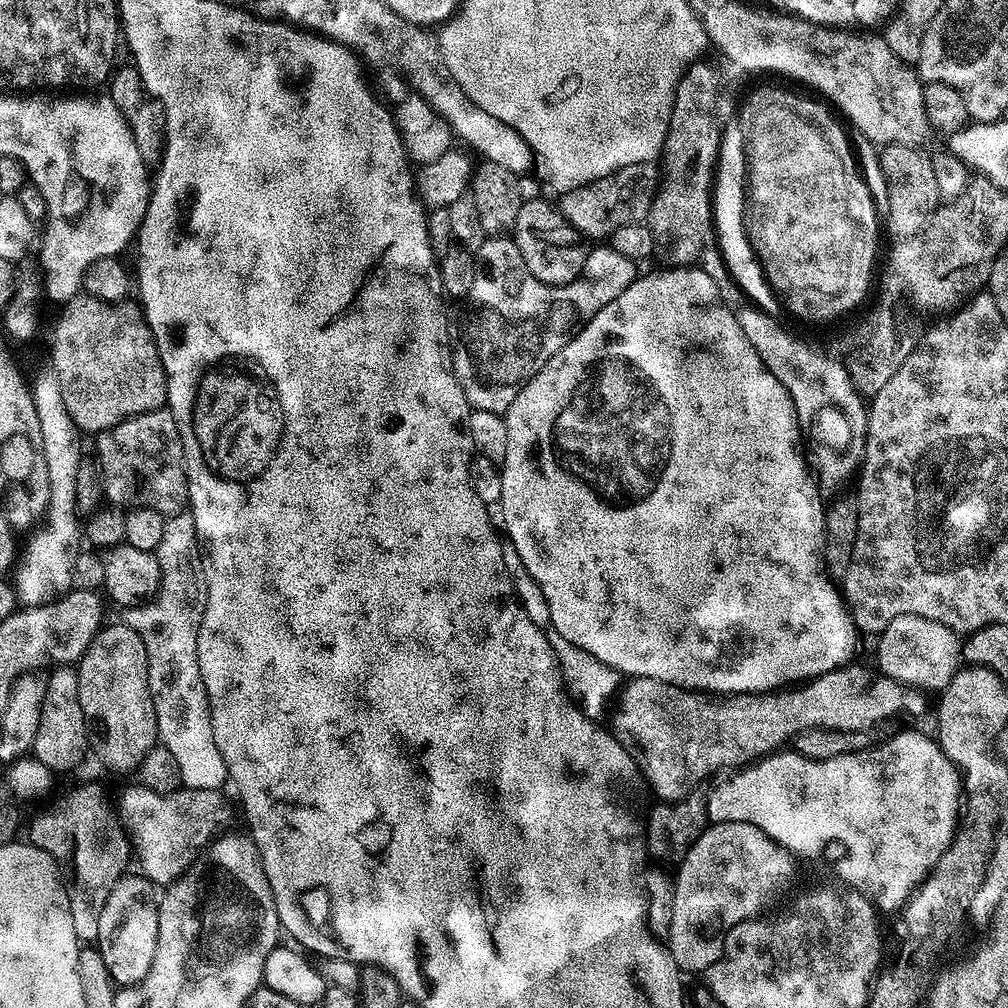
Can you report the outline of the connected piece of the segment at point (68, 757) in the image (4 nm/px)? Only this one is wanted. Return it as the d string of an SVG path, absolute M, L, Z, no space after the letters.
M60 666L52 677L47 677L42 698L42 718L38 718L38 734L34 734L31 755L53 774L68 772L84 760L84 751L90 748L88 722L82 714L82 702L78 698L78 678L69 667Z

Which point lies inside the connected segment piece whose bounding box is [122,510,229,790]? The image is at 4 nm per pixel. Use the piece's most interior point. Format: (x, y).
(170, 628)

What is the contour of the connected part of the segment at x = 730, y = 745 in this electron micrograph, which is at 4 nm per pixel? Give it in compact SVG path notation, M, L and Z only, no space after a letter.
M849 662L843 668L835 668L807 682L777 688L771 692L694 692L691 688L679 688L654 678L637 676L627 681L619 695L620 709L610 723L610 728L621 746L640 767L640 775L644 777L649 789L653 793L657 792L661 801L682 800L693 795L699 789L696 787L707 776L715 777L725 770L739 770L757 760L763 760L783 749L784 742L791 741L802 730L825 728L839 732L868 732L875 724L884 724L899 716L920 716L927 710L928 700L924 697L927 695L921 689L898 682L875 667L863 668L856 663Z

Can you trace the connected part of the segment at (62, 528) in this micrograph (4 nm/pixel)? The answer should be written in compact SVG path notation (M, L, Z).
M59 402L53 404L51 408L40 408L42 446L46 454L46 470L50 470L52 506L47 521L49 524L48 528L36 530L41 532L31 533L32 541L25 552L23 549L14 572L14 587L19 603L24 606L47 604L49 600L55 600L69 591L73 587L74 562L82 550L82 524L80 528L81 521L74 502L74 482L78 478L78 466L82 459L80 444L76 441L78 429L72 423L66 406Z

